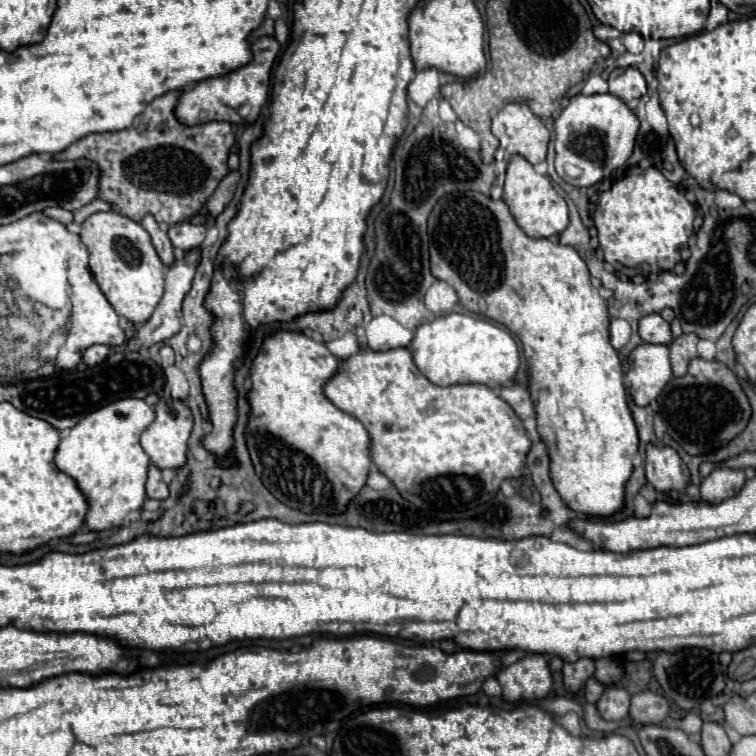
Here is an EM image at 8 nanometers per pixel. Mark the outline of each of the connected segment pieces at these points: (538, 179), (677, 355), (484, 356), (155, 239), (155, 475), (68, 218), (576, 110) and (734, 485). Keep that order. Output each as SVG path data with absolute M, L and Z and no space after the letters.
M512 155L508 163L506 181L504 181L504 201L510 213L514 215L518 227L530 237L552 237L562 233L568 225L566 201L556 193L550 179L546 175L536 173L534 167L522 155Z
M682 333L680 337L676 337L668 345L668 349L670 349L670 361L672 361L672 371L674 371L676 377L686 375L690 359L698 357L696 343L698 343L698 335L696 333Z
M448 313L434 321L418 325L408 345L412 359L420 373L434 385L448 387L456 383L480 383L500 387L514 381L520 367L518 345L512 335L492 321L478 319L464 313Z
M146 215L146 217L140 221L140 225L150 233L152 243L154 243L154 249L156 249L156 253L160 255L162 263L164 263L164 265L172 265L174 253L172 253L172 243L170 243L170 239L168 239L168 233L162 231L162 227L160 227L160 225L156 223L156 219L150 217L150 215Z
M150 465L148 469L148 481L146 481L146 495L150 499L166 499L168 497L168 485L162 481L162 475L160 475L160 469Z
M50 207L50 209L44 209L44 215L48 215L50 219L60 221L60 223L64 223L64 225L72 223L72 213L66 211L66 209L62 209L62 207Z
M574 95L554 121L558 175L574 187L590 187L598 183L630 159L638 127L638 117L616 95Z
M716 467L700 485L702 499L706 503L718 503L718 501L730 499L742 489L744 481L746 477L742 471L728 469L728 467Z

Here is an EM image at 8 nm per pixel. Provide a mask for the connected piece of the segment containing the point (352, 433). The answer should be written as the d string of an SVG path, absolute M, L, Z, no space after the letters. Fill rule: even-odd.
M278 331L264 341L250 373L252 389L248 393L248 401L252 411L246 427L246 441L254 469L264 487L278 501L302 513L344 513L346 505L366 485L372 465L370 435L366 427L352 415L340 411L324 395L324 385L330 377L336 375L338 367L340 361L326 349L324 343L318 343L304 333Z

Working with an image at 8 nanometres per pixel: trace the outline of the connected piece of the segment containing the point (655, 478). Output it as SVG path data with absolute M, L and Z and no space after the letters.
M648 445L646 449L646 479L656 491L676 491L682 499L690 485L690 471L672 447Z

